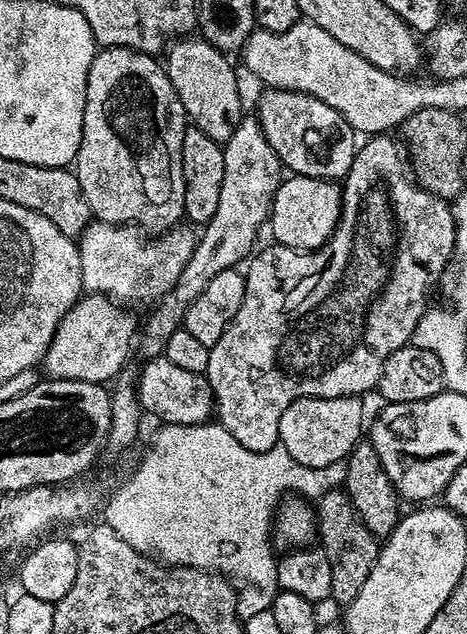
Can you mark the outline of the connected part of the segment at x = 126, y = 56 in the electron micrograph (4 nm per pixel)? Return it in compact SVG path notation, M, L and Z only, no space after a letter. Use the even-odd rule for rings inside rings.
M102 47L98 51L87 74L83 134L75 171L89 211L100 223L133 225L146 233L160 234L180 225L185 214L183 138L187 117L169 75L153 60L156 59L150 53L137 52L134 48Z

